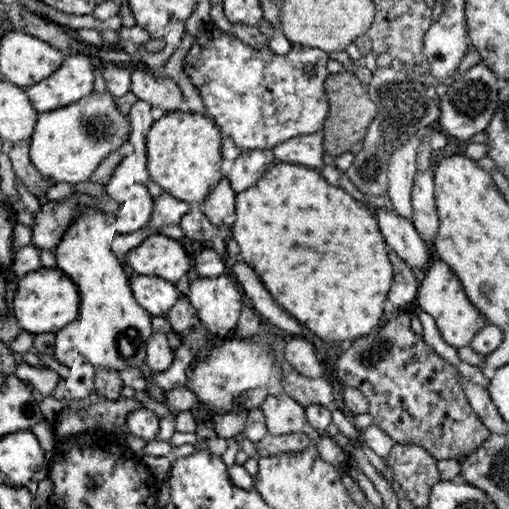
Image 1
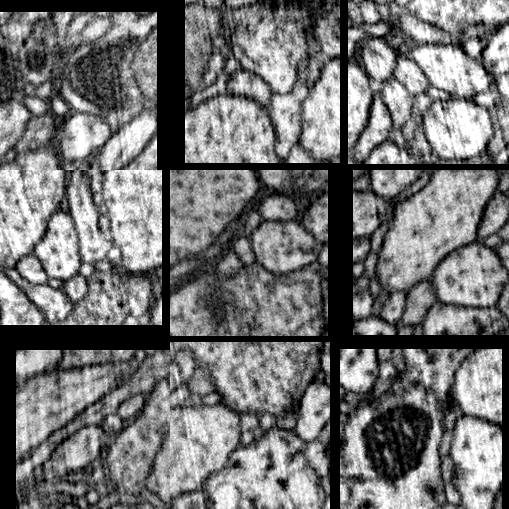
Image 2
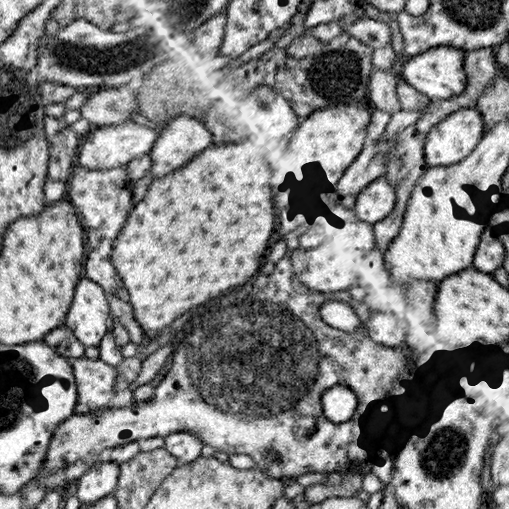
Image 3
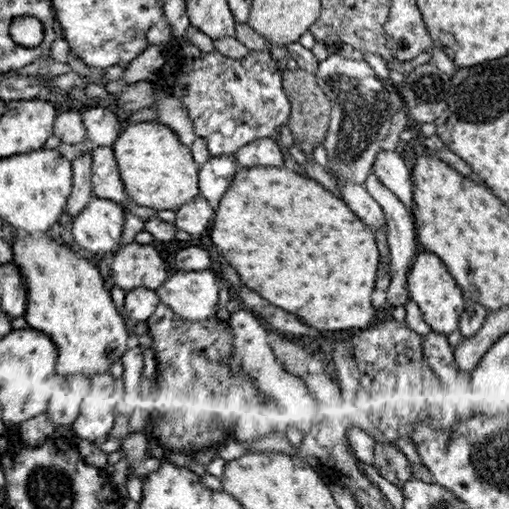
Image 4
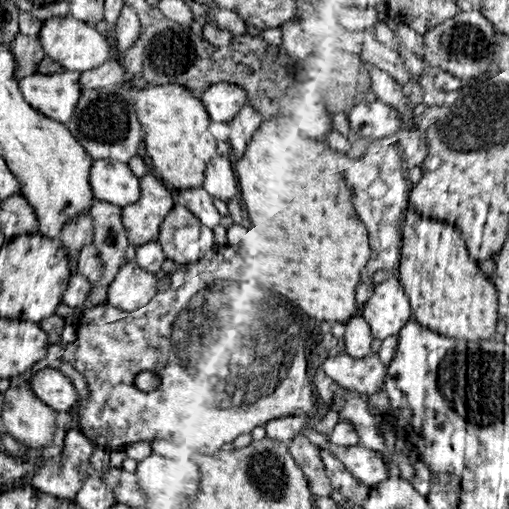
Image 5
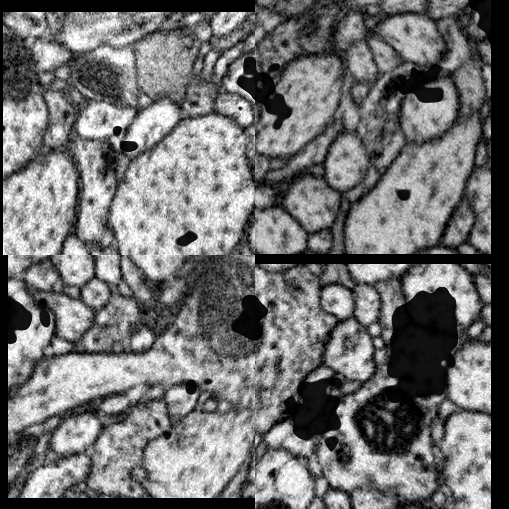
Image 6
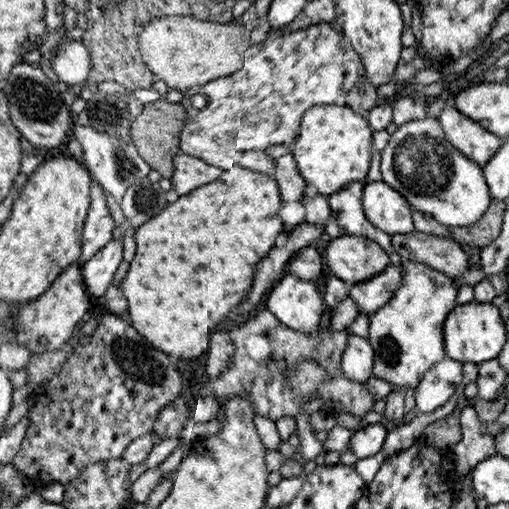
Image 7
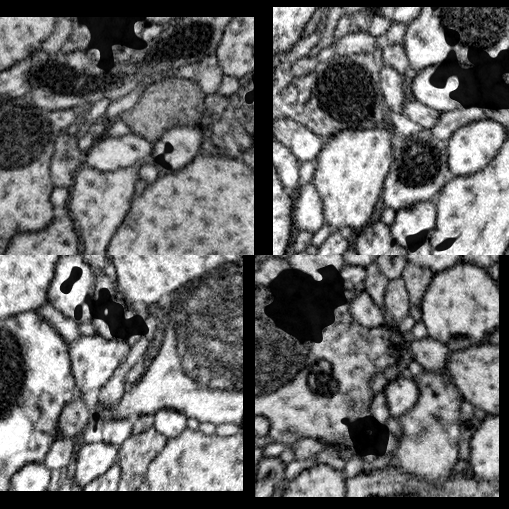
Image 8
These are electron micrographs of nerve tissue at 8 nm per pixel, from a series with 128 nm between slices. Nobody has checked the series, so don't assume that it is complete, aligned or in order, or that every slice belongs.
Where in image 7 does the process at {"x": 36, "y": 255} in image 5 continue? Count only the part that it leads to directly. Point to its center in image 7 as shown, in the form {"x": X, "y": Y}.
{"x": 474, "y": 332}

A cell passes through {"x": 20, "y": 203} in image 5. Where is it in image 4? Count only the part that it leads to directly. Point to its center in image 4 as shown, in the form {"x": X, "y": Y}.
{"x": 10, "y": 283}

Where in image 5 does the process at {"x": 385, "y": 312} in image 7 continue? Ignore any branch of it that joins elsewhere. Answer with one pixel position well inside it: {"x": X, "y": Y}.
{"x": 53, "y": 168}

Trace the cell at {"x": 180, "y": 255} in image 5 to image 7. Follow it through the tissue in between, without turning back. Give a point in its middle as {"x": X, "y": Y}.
{"x": 298, "y": 304}

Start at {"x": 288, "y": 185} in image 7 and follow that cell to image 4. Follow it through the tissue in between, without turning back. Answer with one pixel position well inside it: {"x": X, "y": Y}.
{"x": 192, "y": 216}

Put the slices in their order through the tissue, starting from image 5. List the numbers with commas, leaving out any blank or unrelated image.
5, 8, 3, 6, 2, 4, 1, 7

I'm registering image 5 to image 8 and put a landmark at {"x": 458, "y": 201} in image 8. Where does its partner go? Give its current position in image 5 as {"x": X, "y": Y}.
{"x": 76, "y": 154}

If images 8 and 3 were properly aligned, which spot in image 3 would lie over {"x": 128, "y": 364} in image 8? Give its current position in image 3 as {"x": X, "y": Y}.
{"x": 139, "y": 389}

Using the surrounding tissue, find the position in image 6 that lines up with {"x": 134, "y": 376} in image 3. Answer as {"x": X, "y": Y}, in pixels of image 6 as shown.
{"x": 133, "y": 327}

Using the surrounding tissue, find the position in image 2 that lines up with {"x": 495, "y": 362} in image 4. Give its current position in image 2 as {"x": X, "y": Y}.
{"x": 4, "y": 303}

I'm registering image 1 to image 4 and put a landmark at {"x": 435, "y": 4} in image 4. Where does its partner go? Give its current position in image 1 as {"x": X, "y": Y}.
{"x": 485, "y": 13}

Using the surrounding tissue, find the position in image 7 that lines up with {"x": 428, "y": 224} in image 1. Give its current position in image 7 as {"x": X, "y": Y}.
{"x": 92, "y": 234}

